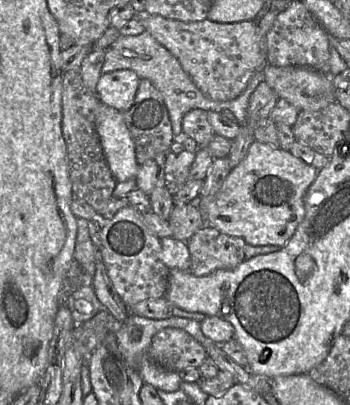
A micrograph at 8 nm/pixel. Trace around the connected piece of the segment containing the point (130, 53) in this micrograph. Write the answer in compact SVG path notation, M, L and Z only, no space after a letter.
M148 31L135 36L120 35L106 49L101 73L106 74L116 70L132 70L140 79L147 79L156 87L166 105L174 140L181 139L181 136L184 136L182 132L182 119L187 112L193 109L219 113L224 109L229 109L235 115L236 122L242 125L246 120L250 97L259 84L264 81L264 72L258 71L250 79L246 88L235 99L224 102L211 100L197 88L189 75L183 70L177 58L163 47Z

